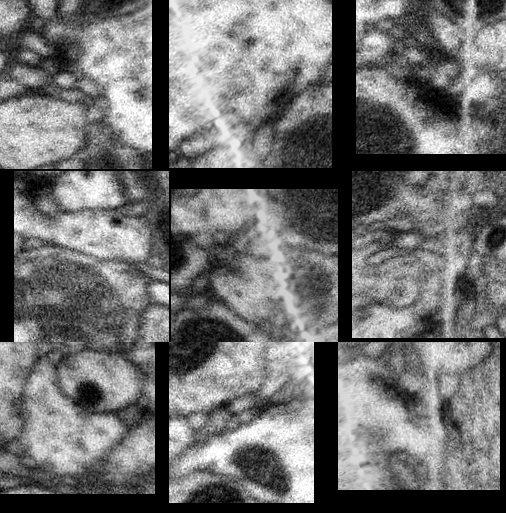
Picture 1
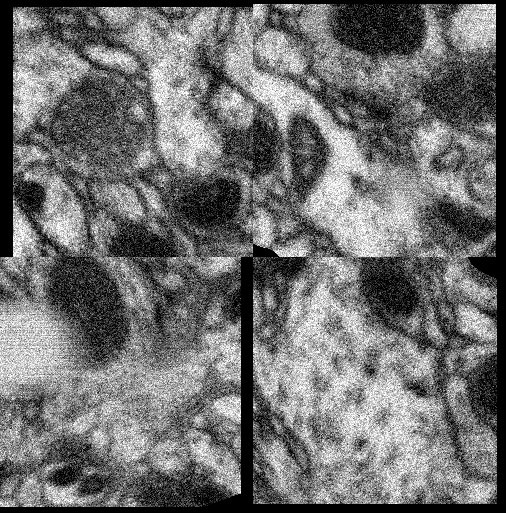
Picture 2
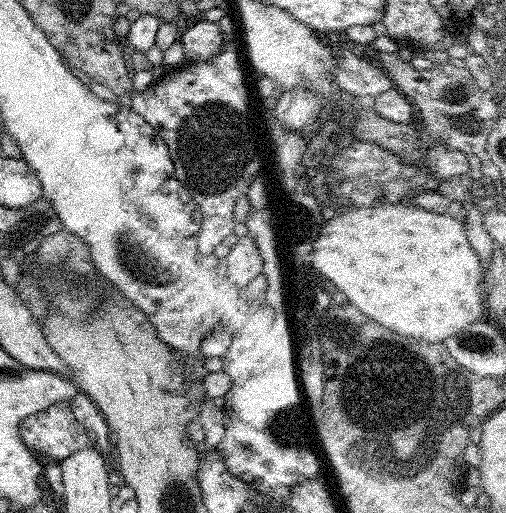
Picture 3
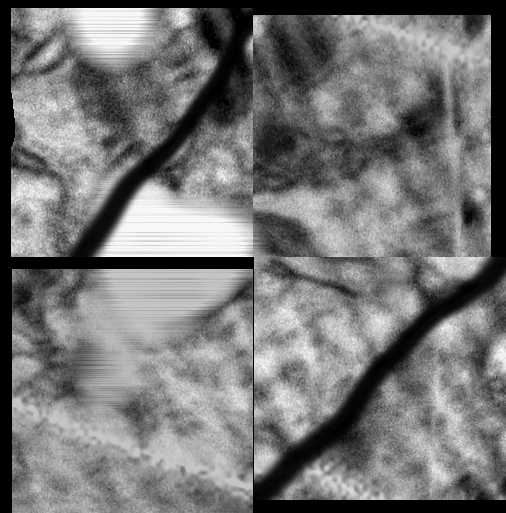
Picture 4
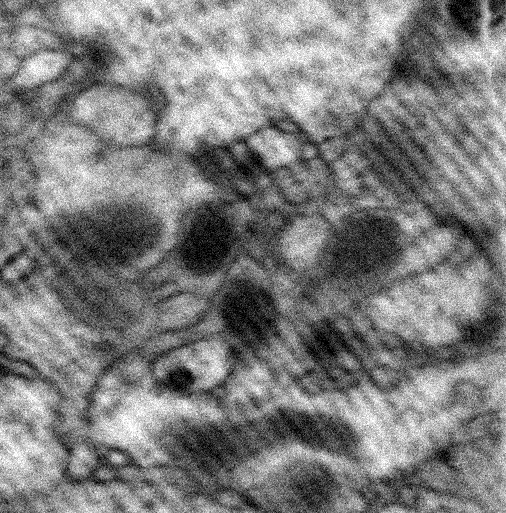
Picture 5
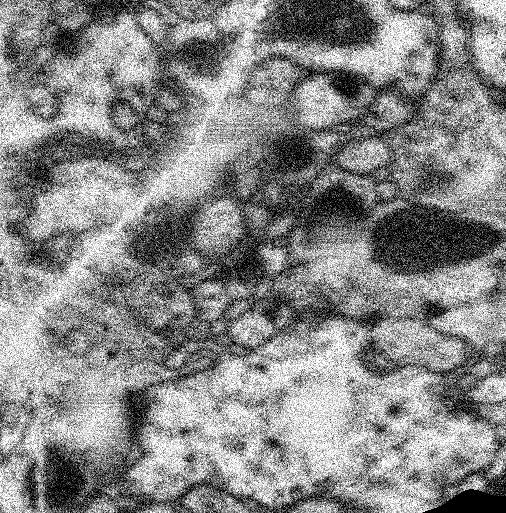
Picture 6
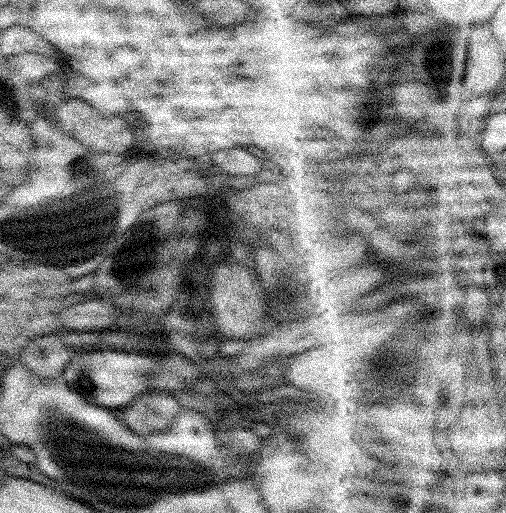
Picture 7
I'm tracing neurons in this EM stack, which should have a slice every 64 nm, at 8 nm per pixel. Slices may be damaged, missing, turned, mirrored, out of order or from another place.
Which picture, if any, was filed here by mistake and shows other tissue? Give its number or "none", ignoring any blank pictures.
3

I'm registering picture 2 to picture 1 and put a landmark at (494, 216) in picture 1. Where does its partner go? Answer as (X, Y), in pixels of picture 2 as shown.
(83, 458)

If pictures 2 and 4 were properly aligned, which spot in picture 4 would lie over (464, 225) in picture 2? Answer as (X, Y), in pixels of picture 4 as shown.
(424, 124)

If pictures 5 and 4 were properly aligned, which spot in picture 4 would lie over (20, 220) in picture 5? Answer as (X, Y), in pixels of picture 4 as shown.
(43, 14)

